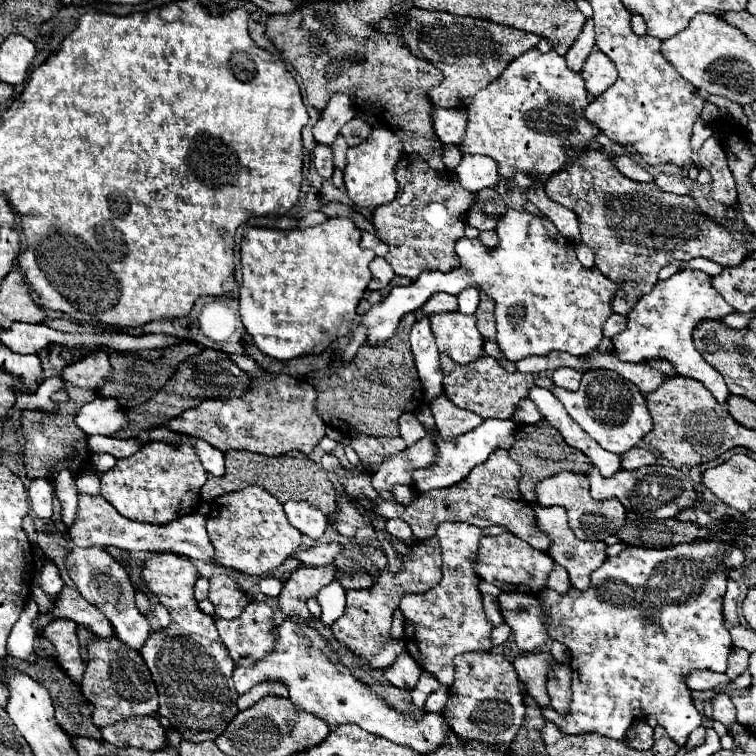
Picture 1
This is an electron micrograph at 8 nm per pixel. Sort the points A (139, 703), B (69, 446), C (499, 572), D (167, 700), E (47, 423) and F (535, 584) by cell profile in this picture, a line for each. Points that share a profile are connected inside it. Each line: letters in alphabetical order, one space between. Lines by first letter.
A
B E
C F
D

